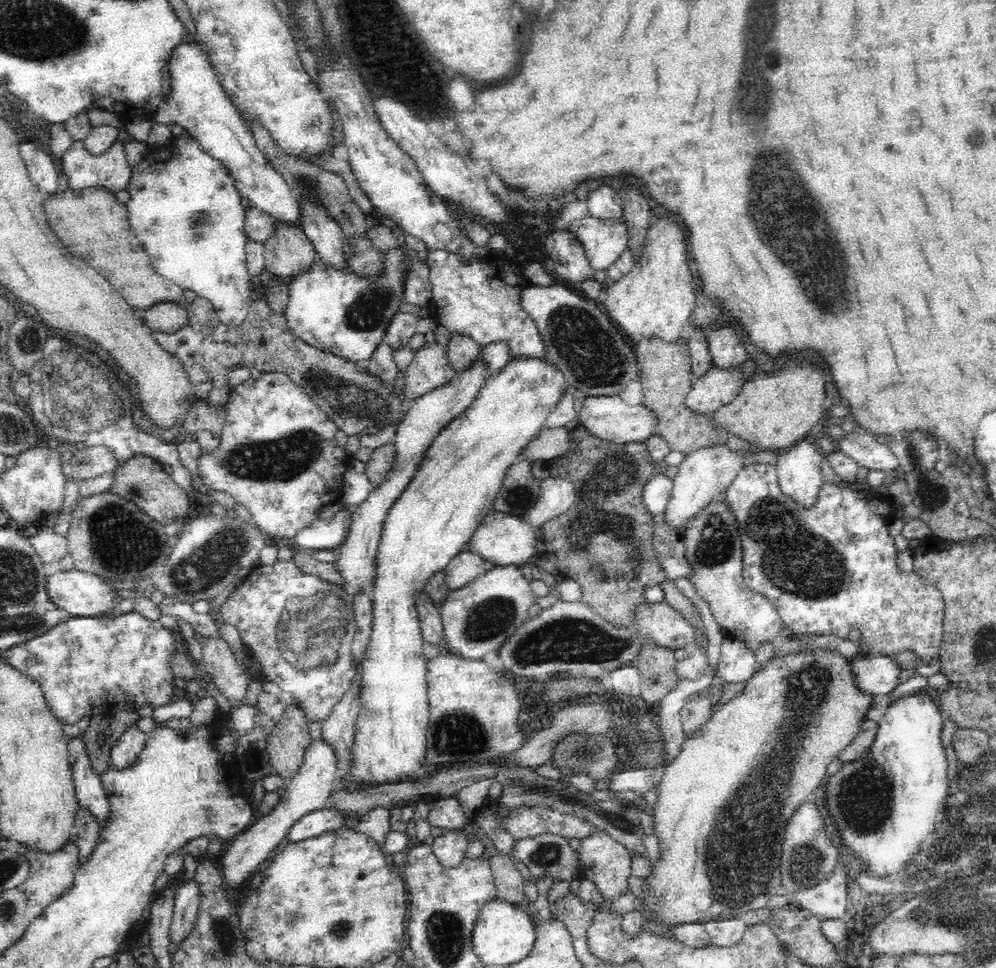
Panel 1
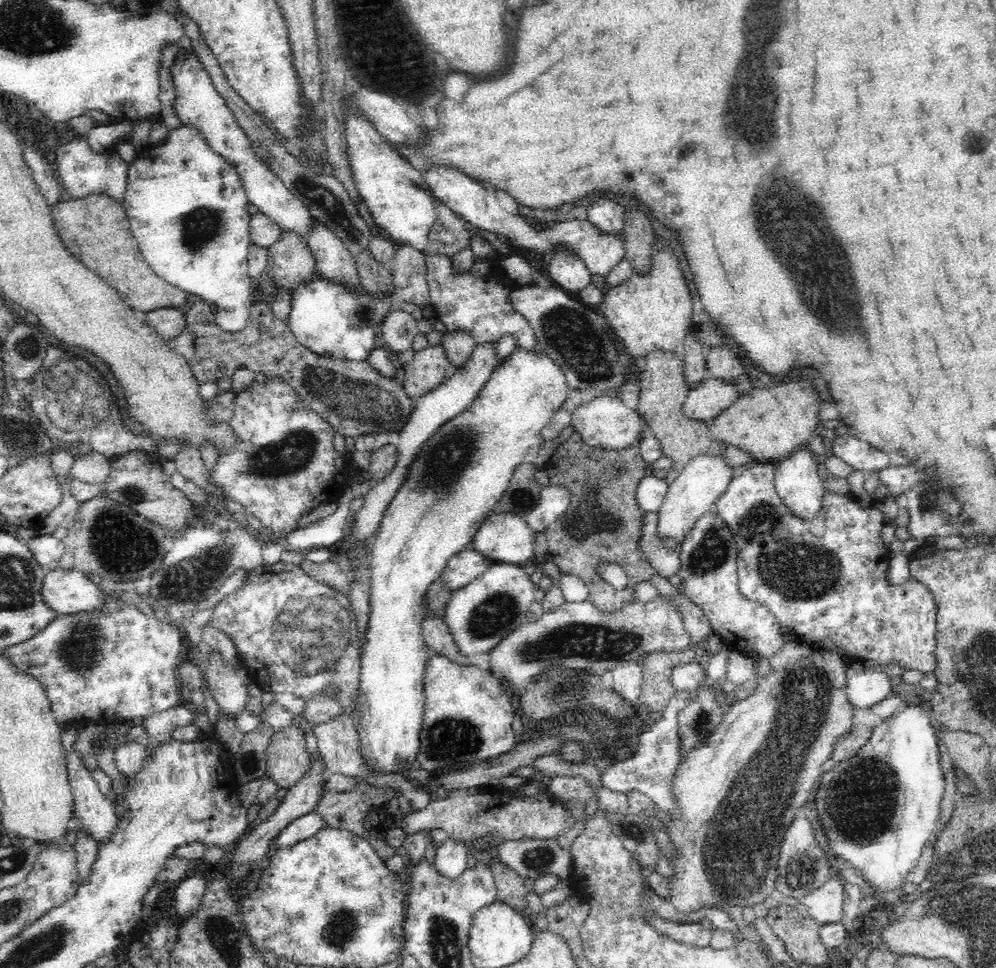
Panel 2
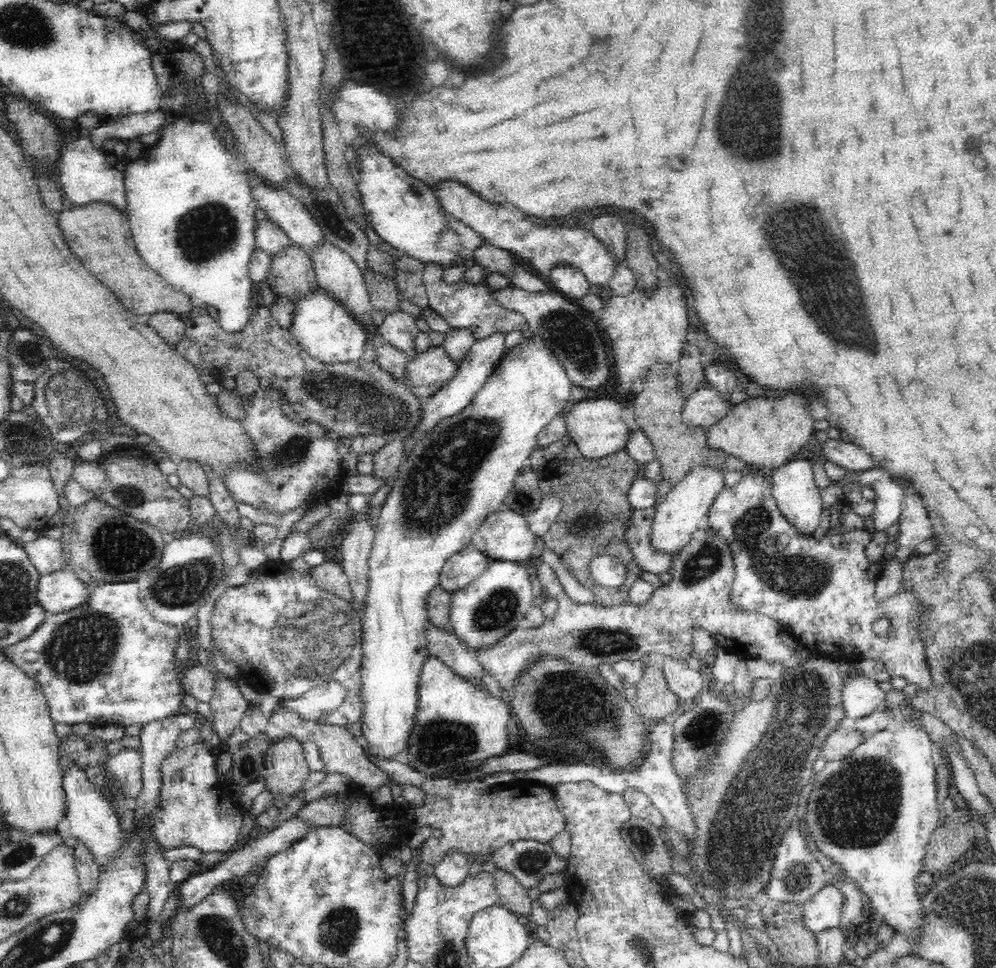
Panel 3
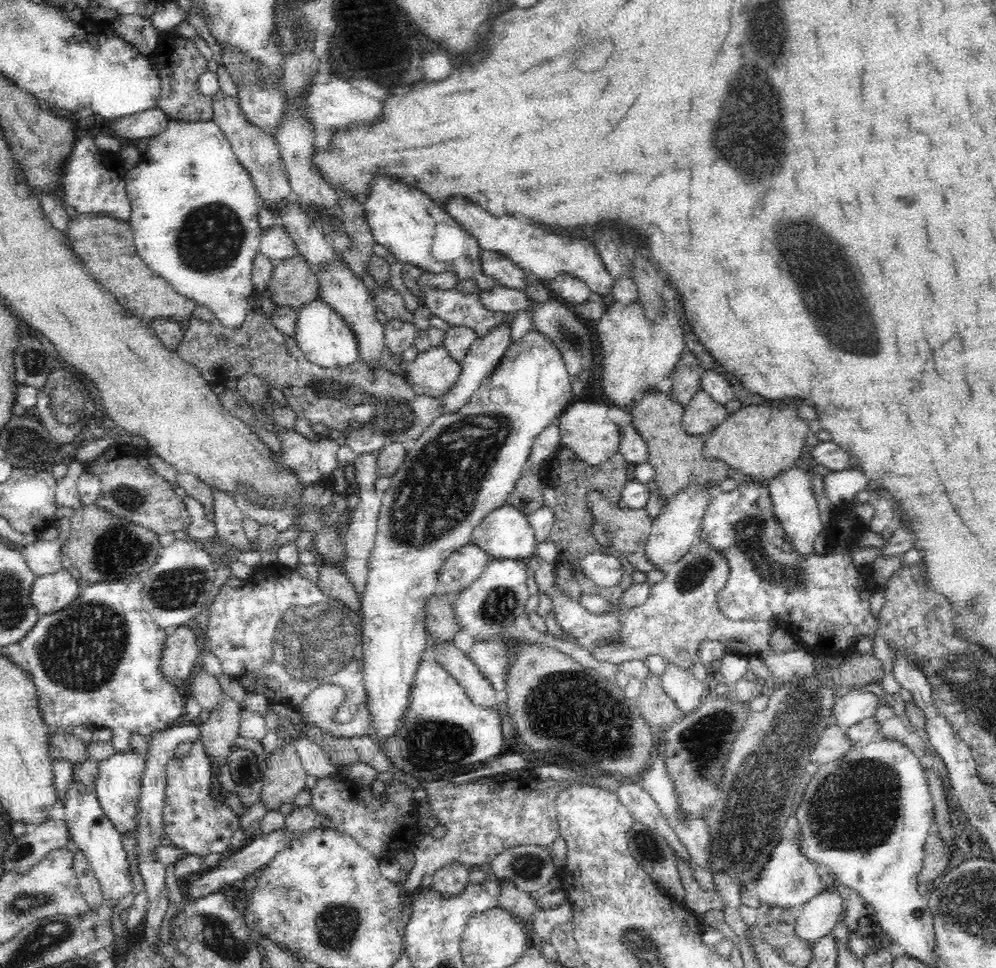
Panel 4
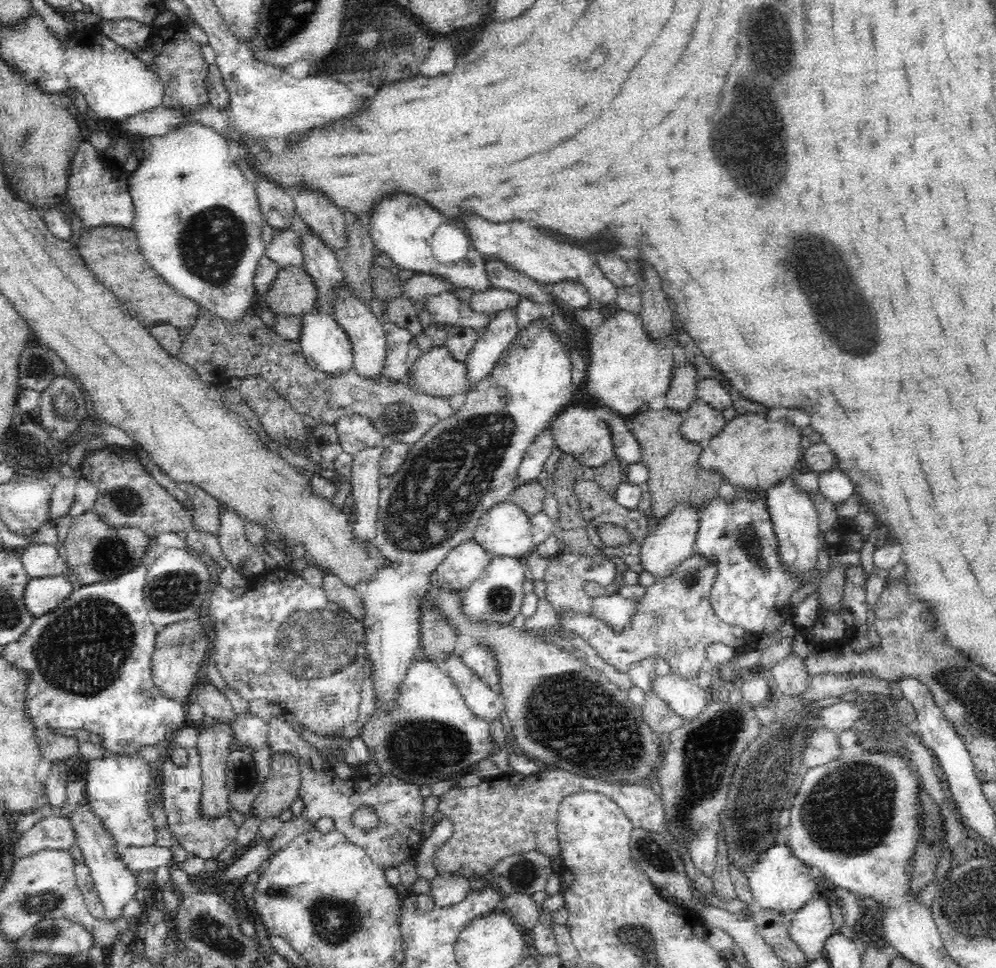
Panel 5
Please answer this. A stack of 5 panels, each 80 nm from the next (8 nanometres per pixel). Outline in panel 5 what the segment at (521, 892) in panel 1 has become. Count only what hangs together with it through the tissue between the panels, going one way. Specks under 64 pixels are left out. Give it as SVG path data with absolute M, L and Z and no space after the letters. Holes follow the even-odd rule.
M511 892L503 894L497 909L507 912L520 929L529 930L536 924L542 908L532 899L532 895Z

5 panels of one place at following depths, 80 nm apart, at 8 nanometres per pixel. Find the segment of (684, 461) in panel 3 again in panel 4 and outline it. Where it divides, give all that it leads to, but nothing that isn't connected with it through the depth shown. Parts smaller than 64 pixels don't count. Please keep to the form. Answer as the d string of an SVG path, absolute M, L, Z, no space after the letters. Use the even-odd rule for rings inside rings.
M674 369L670 371L662 382L658 383L658 389L644 392L640 399L636 400L628 411L633 416L632 426L644 437L648 445L648 463L656 469L653 480L657 486L662 504L667 501L678 489L681 489L688 481L714 481L719 484L727 477L728 463L722 459L712 459L703 454L705 435L700 433L688 433L682 424L684 404L673 396Z

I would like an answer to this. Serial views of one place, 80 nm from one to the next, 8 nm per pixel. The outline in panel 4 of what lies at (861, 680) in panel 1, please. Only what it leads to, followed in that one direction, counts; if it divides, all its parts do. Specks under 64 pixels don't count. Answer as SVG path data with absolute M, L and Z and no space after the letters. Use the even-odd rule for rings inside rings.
M850 689L848 694L844 694L834 704L836 724L848 728L856 723L870 721L880 704L882 704L882 698L872 690Z

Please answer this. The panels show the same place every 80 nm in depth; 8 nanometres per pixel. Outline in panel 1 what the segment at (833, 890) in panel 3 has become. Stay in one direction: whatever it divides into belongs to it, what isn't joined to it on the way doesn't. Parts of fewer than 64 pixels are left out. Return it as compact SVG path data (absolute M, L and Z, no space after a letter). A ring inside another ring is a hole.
M840 860L824 882L794 891L791 895L802 908L809 910L819 919L843 919L848 900L848 882L849 869Z

